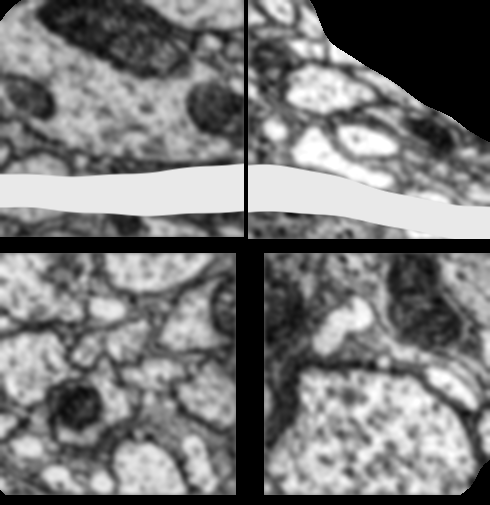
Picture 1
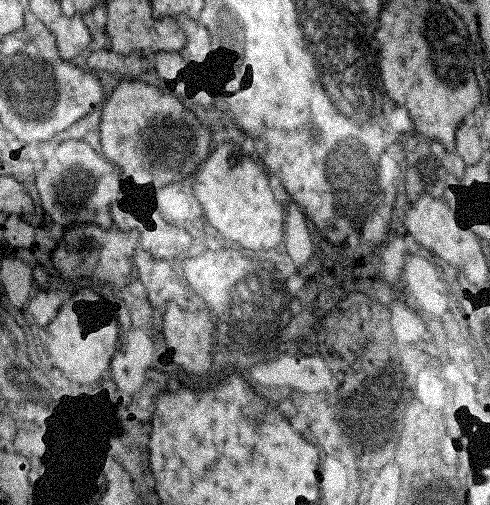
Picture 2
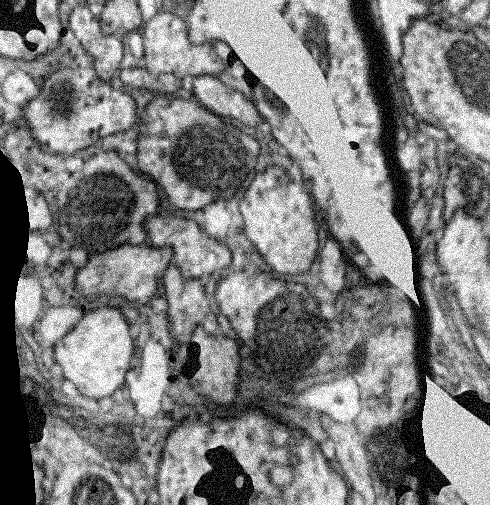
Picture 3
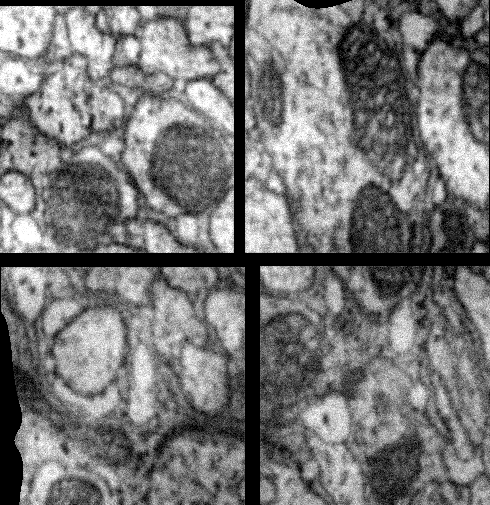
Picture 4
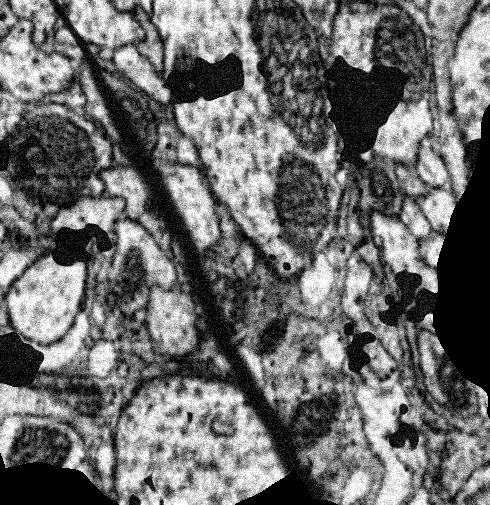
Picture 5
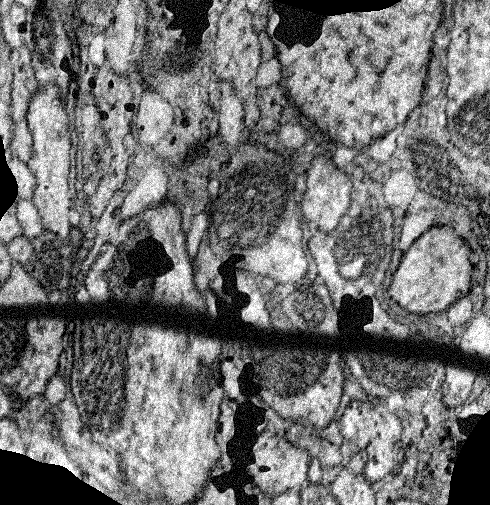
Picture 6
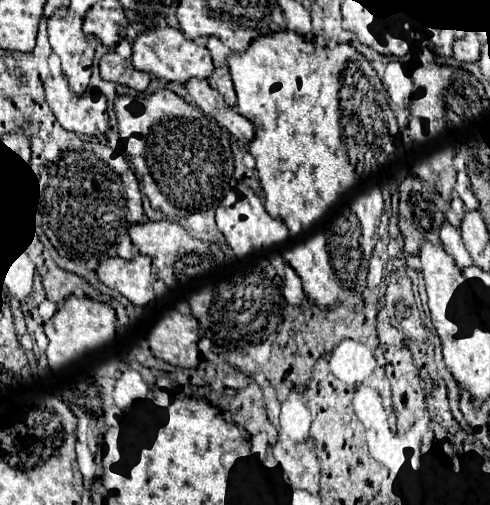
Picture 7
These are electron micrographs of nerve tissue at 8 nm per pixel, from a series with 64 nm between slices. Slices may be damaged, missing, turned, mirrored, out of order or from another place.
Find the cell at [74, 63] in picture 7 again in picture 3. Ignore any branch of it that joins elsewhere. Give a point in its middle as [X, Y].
[107, 50]

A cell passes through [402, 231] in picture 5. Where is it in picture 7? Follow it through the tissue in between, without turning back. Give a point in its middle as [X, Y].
[468, 352]

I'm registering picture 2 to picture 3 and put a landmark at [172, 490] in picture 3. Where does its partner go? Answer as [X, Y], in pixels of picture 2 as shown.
[165, 464]

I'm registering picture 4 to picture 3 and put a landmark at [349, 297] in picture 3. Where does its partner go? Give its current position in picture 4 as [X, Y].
[345, 316]

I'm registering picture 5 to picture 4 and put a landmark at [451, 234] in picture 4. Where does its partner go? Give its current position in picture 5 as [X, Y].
[377, 185]

